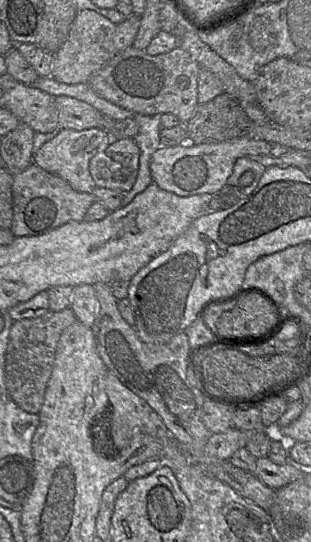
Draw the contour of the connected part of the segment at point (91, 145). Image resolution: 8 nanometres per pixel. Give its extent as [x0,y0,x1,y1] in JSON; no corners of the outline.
[33,128,107,193]

